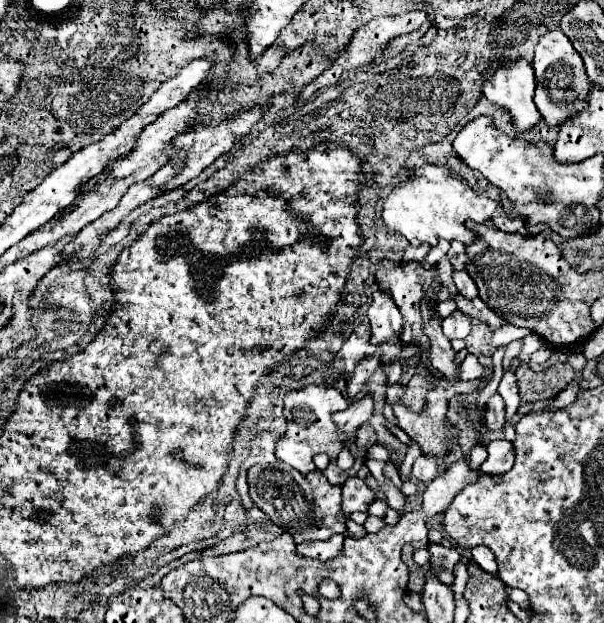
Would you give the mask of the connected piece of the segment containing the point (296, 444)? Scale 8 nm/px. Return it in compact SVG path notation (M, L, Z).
M308 384L300 390L292 390L286 394L284 398L284 416L288 420L288 428L284 432L284 436L280 436L280 440L276 442L276 456L286 462L288 466L296 468L302 476L306 476L308 472L316 470L316 464L312 460L314 454L324 452L330 456L330 464L326 470L322 470L322 474L328 478L330 484L342 486L350 476L356 476L356 472L360 470L360 466L366 462L366 452L360 450L356 444L350 442L350 450L356 456L356 464L352 470L344 472L336 466L336 456L338 452L346 446L342 440L338 440L338 428L332 420L332 414L338 410L346 408L346 398L340 394L340 390L332 388L332 386L318 386L318 384Z

